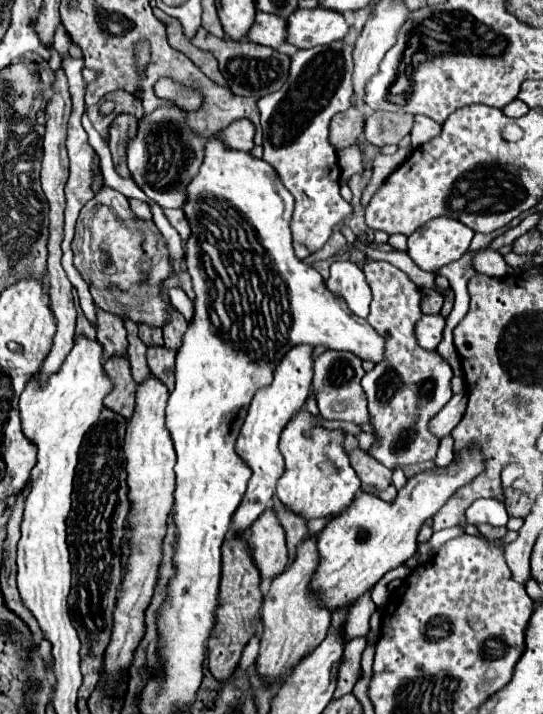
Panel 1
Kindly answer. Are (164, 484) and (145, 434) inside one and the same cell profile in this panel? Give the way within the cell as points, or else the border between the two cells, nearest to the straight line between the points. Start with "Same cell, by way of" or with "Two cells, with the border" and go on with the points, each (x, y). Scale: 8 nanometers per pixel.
Same cell, by way of (156, 473)

